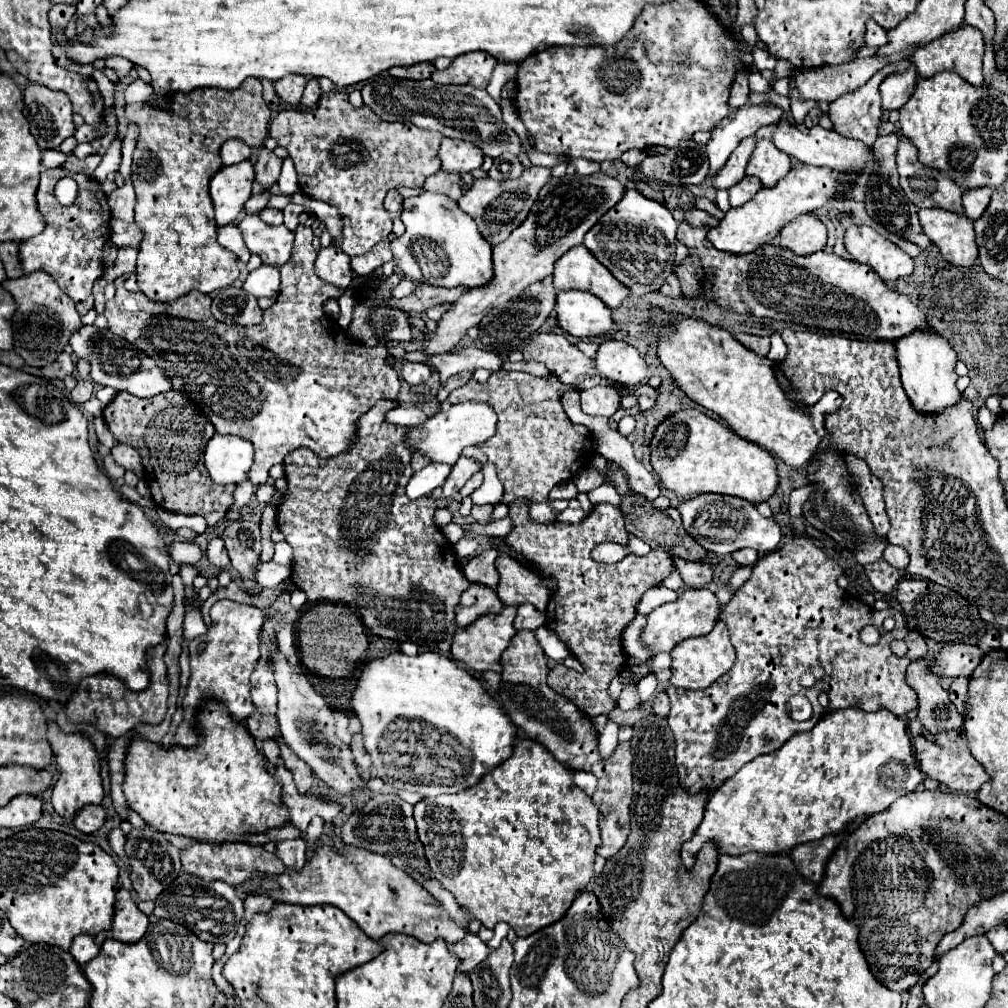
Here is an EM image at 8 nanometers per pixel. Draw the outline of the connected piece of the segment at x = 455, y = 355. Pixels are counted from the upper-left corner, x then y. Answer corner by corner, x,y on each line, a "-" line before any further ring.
463,347
459,351
449,351
445,355
431,355
431,359
427,359
427,355
423,355
423,351
413,351
413,353
405,353
401,357
401,361
403,363
405,361
423,361
423,363
431,365
433,369
437,369
441,385
453,373
459,373
459,371
475,371
479,367
489,369
489,371
501,369
501,359
495,353
475,349
475,347

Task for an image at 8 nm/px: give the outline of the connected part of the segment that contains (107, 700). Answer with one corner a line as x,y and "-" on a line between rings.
167,637
163,643
155,645
153,649
147,651
147,667
151,673
149,687
145,691
131,691
125,689
127,685
121,683
121,679
109,675
109,673
95,673
87,675
81,679
77,689
73,691
69,705
67,705
67,715
73,721
91,721
95,723
103,733
109,737
119,737
131,731
137,723
159,723
165,717
167,711
167,671
163,663
163,653
167,649

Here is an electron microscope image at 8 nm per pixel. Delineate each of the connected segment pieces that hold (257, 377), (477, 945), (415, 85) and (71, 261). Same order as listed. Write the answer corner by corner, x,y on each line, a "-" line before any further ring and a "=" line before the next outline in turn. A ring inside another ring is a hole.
299,223
293,255
281,267
281,293
277,301
263,311
263,321
259,325
227,327
225,323
219,323
211,315
211,295
201,295
201,291
189,291
171,303
155,303
141,291
131,293
121,281
115,281
117,293
105,305
109,329
155,359
155,363
167,371
175,391
183,391
199,407
203,403
201,411
213,423
217,433
233,433
253,443
255,461
249,471
249,481
253,485
263,485
269,477
269,469
283,463
283,457
295,447
307,447
319,457
343,453
355,435
355,421
377,401
395,401
401,389
397,371
385,363
387,347
383,343
377,347
361,345
349,339
345,331
325,315
323,303
329,297
341,297
343,291
315,275
315,249
311,241
313,229
=
467,933
459,943
451,945
451,951
461,959
459,971
463,973
469,973
475,965
479,965
491,953
487,943
483,943
475,933
=
379,75
373,81
365,83
361,93
365,105
369,105
375,111
375,115
379,115
385,121
411,123
421,129
439,131
451,139
463,139
475,143
491,157
511,151
523,161
525,167
531,165
525,153
521,153
517,133
513,133
503,123
499,105
489,97
485,89
477,89
473,85
437,85
431,79
411,81
411,79
393,79
391,75
=
45,169
41,173
41,183
35,199
39,213
45,217
45,229
39,235
19,243
19,263
23,267
23,273
31,273
37,269
49,273
55,279
55,283
75,301
79,315
85,315
93,307
91,287
95,279
103,275
105,269
105,265
101,263
101,249
109,239
109,219
111,219
107,195
103,193
101,185
87,175
67,173
65,169
-
67,175
77,181
79,193
73,205
63,207
57,203
53,189
55,183

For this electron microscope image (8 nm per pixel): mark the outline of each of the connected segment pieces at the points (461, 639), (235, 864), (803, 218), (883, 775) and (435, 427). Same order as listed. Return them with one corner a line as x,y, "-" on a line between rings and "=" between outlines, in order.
505,605
499,615
481,615
469,627
457,627
453,645
451,645
451,655
455,657
455,661
465,669
499,673
501,671
501,665
499,665
501,653
509,647
509,641
517,635
517,629
513,627
515,615
517,615
517,605
=
197,841
191,847
181,849
181,863
183,863
183,869
191,875
199,875
205,881
221,879
233,887
239,887
253,873
283,873
285,871
285,865
273,853
265,851
261,845
249,845
249,843
225,843
223,847
215,847
215,843
=
799,215
781,229
779,237
781,245
791,249
795,255
809,255
825,247
827,227
817,215
=
859,705
843,711
829,711
811,731
795,733
779,751
749,761
727,783
719,785
709,797
705,817
695,835
683,843
681,859
689,869
707,839
715,839
719,843
719,853
741,855
749,851
791,851
799,843
819,841
829,833
841,833
857,815
881,813
889,809
895,799
915,791
923,781
923,777
917,777
919,769
915,763
917,759
907,735
907,719
891,715
887,709
869,713
=
459,403
459,405
451,405
449,411
439,411
427,417
425,423
417,427
407,427
403,441
409,445
409,449
413,449
413,453
427,455
431,461
453,465
461,457
461,451
465,447
477,445
493,437
495,423
497,423
497,415
487,403

